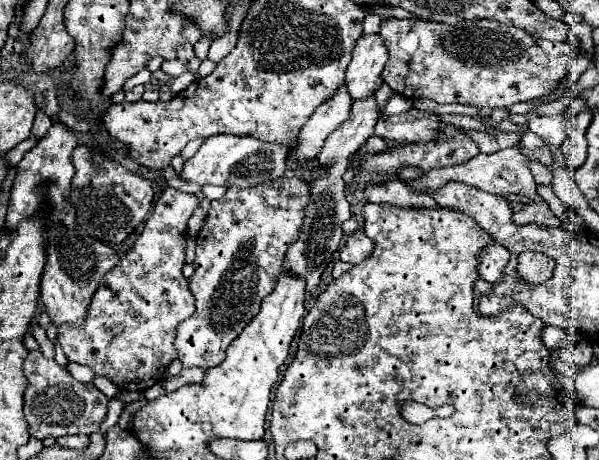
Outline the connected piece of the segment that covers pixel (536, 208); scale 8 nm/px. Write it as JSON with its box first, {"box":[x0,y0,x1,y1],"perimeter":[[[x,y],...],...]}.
{"box":[513,201,561,227],"perimeter":[[[531,201],[523,205],[521,211],[513,215],[513,221],[517,225],[527,225],[527,223],[537,223],[545,227],[561,227],[561,221],[553,215],[549,205],[545,201]]]}

